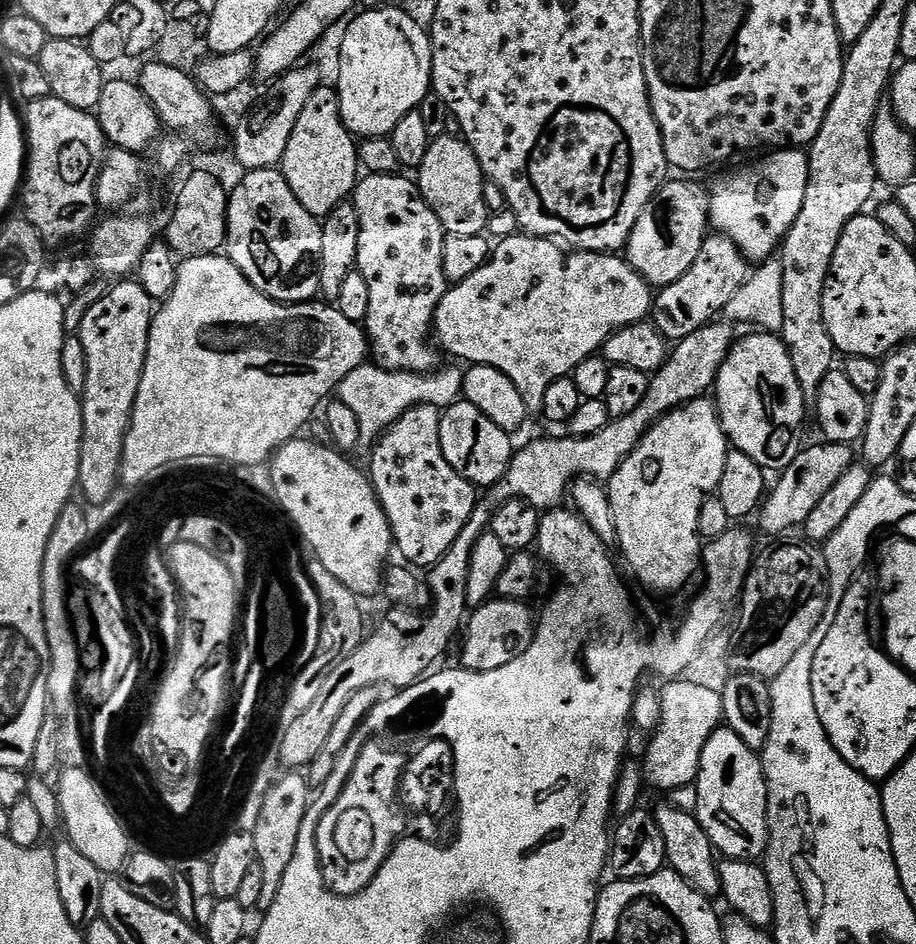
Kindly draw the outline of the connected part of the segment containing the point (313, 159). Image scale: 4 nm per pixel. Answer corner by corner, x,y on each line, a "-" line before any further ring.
320,87
310,98
310,102
306,102
306,110
302,110
302,114
298,114
294,134
290,134
290,142
286,142
282,171
294,198
298,198
298,202
302,202
305,210
317,218
329,216
338,205
345,203
355,193
358,183
356,172
361,171
358,144
352,133
348,131
348,127
342,122
335,87

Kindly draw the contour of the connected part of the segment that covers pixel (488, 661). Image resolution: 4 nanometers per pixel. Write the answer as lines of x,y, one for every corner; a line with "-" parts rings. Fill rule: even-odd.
493,598
486,604
481,604
475,609
476,612
467,617
466,627
462,632
462,640
464,636
464,653
461,654
460,660
465,669
470,672
489,672
490,670
502,670
502,666
506,666
509,662
514,662
514,658
518,658
522,654
526,654
526,650
532,644
534,635
534,612
527,608
528,604
519,600
507,600
501,598

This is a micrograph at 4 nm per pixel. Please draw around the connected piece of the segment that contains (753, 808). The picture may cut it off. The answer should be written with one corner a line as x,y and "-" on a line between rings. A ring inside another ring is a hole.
727,726
716,729
702,750
702,766
698,770
695,787
698,794
696,820
706,830
712,847
721,857
730,860
759,861
768,850
768,783
764,777
764,761

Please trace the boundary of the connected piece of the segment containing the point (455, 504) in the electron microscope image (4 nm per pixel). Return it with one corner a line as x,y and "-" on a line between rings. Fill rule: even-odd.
421,404
406,410
371,449
370,479
388,515
395,551
401,552
409,565
417,564
412,566
423,570
431,569
454,546
454,538
462,534
462,526
478,503
477,489
453,470
442,454
440,413
441,409

